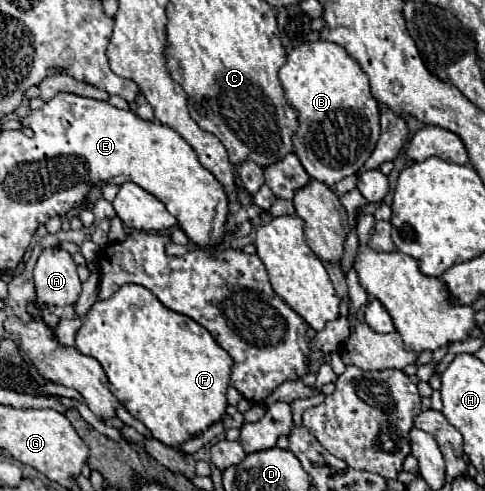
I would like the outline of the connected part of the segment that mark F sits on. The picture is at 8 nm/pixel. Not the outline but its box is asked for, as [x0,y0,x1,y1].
[76,284,232,448]

